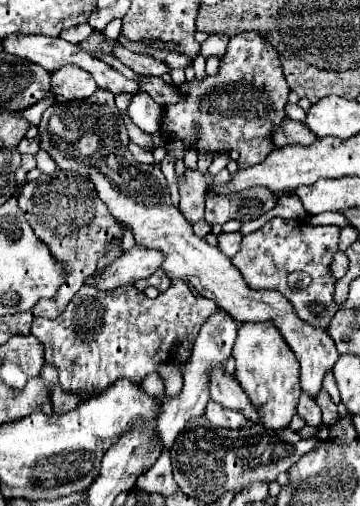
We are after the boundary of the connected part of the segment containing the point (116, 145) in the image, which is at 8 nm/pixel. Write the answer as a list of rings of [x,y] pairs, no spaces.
[[[98,89],[90,99],[50,105],[44,111],[38,129],[42,137],[40,147],[50,153],[60,169],[78,171],[80,175],[90,177],[112,217],[132,227],[136,243],[148,249],[160,249],[166,255],[162,269],[170,279],[186,281],[202,297],[212,299],[220,309],[230,313],[240,323],[262,323],[268,319],[274,321],[300,361],[302,391],[312,397],[322,391],[324,375],[332,371],[340,357],[332,337],[324,329],[302,321],[294,313],[294,305],[282,293],[274,289],[252,289],[244,281],[242,273],[232,265],[230,257],[226,257],[218,247],[212,247],[206,239],[200,239],[192,233],[192,225],[170,201],[166,177],[160,167],[144,167],[128,151],[126,127],[118,107],[114,105],[112,93]]]

